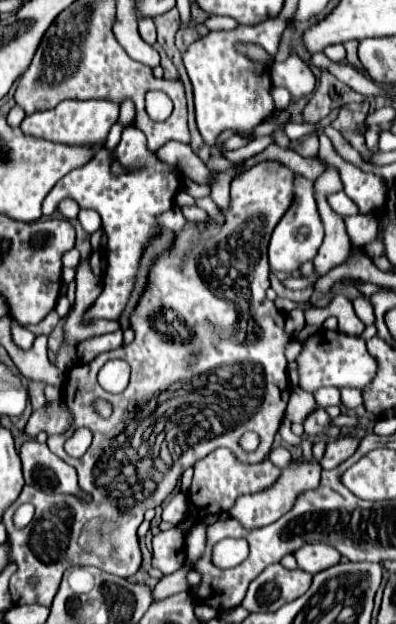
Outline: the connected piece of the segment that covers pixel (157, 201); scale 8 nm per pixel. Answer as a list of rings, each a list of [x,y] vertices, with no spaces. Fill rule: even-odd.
[[[135,126],[123,130],[121,142],[115,150],[99,150],[99,156],[95,156],[91,164],[77,168],[75,172],[69,172],[51,188],[51,192],[43,200],[43,216],[51,216],[63,198],[73,198],[79,204],[79,208],[99,212],[103,230],[107,234],[103,292],[97,298],[97,302],[89,308],[89,312],[83,316],[83,324],[121,318],[133,294],[141,256],[147,244],[163,232],[159,216],[173,208],[173,198],[179,192],[179,188],[183,188],[183,176],[179,168],[159,160],[159,156],[147,148],[145,134]],[[113,162],[119,162],[123,168],[141,166],[141,170],[131,174],[115,174],[111,170]]]

